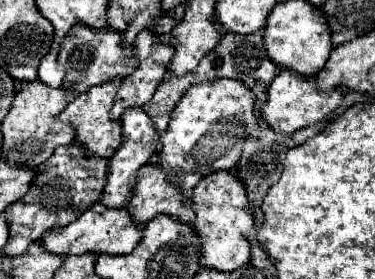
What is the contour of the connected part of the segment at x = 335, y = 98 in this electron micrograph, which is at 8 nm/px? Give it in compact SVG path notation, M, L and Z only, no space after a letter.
M281 70L267 88L267 102L261 108L261 116L271 130L279 134L291 134L321 122L327 114L331 114L341 104L341 100L343 100L341 88L323 92L317 88L315 78L299 76L297 72L291 72L291 70Z

